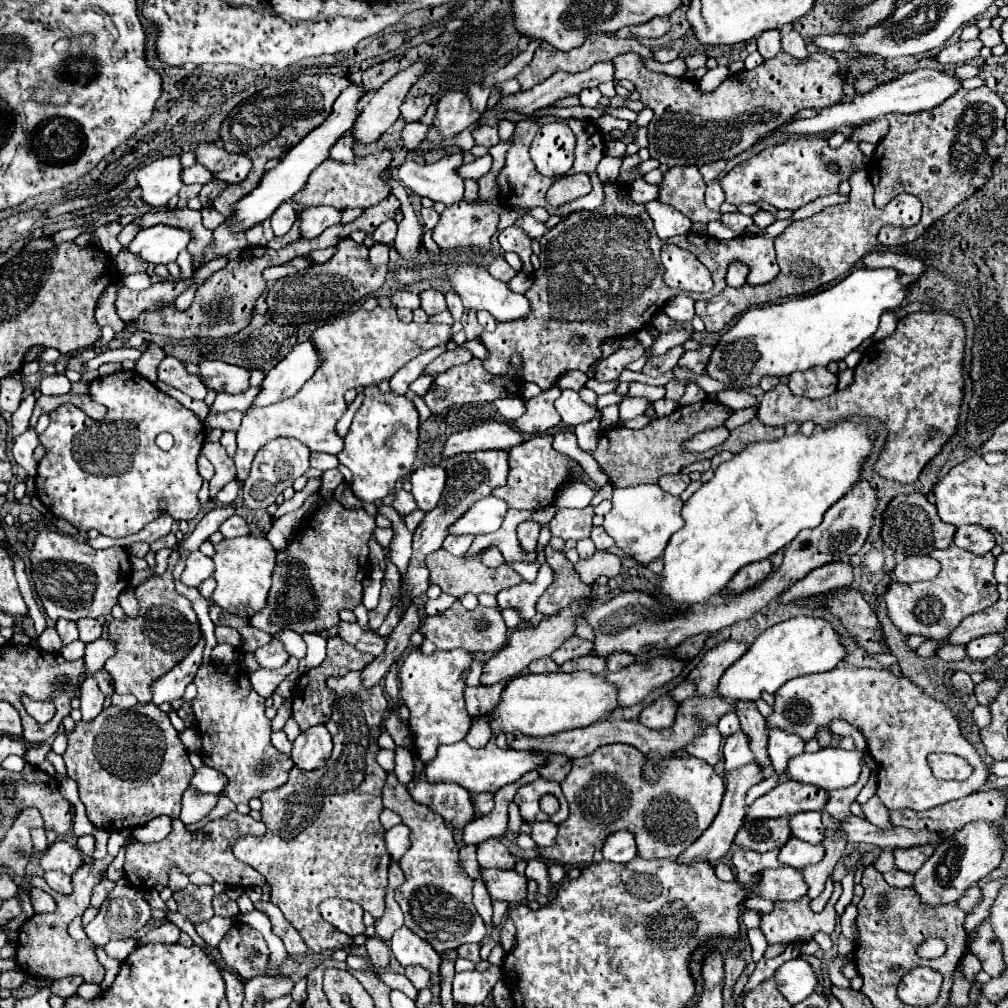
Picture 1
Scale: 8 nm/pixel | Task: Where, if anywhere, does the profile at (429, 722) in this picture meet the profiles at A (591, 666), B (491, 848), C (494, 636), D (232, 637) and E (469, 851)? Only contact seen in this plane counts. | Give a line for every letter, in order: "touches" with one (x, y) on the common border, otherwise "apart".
A: apart
B: apart
C: touches (455, 648)
D: apart
E: apart

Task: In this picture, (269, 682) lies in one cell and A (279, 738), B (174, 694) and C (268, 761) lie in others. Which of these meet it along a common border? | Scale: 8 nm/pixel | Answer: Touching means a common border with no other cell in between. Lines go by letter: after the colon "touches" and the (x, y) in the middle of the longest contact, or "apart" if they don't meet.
A: apart
B: apart
C: touches (253, 688)

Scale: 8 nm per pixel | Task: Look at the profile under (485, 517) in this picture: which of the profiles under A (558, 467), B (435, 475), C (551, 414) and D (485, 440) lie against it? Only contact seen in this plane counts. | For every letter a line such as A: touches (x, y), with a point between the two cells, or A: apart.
A: touches (501, 498)
B: apart
C: apart
D: apart

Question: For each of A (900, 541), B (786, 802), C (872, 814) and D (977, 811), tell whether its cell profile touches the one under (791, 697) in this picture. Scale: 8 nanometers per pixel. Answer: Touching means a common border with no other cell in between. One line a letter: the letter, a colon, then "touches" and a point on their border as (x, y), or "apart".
A: apart
B: apart
C: touches (881, 801)
D: touches (937, 805)

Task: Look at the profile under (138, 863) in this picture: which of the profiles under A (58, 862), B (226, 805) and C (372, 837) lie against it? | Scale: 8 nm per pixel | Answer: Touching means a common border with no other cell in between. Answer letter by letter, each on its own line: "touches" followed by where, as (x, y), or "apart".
A: apart
B: touches (216, 818)
C: touches (246, 862)

